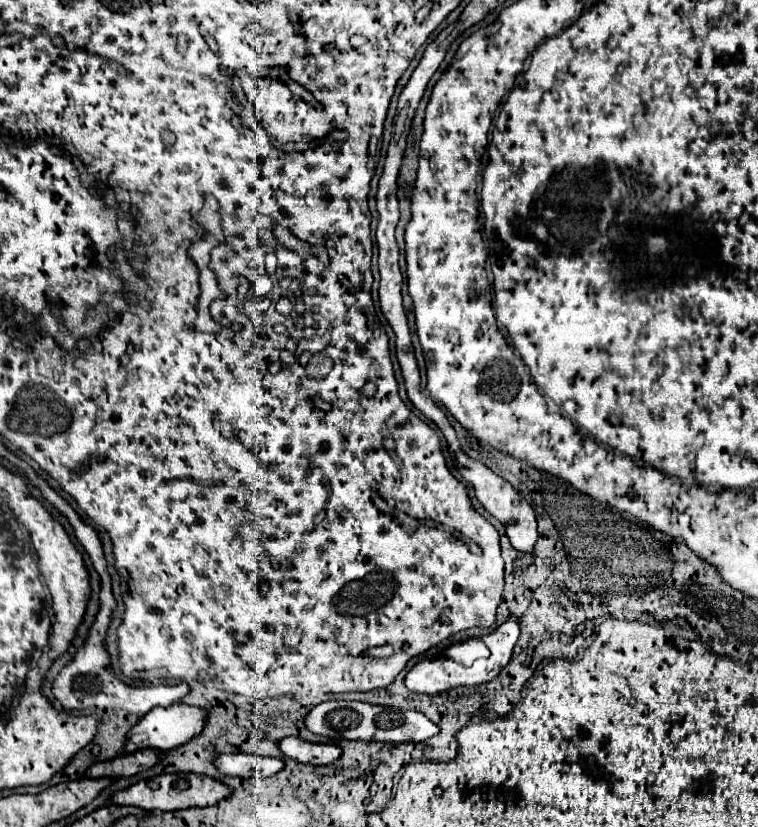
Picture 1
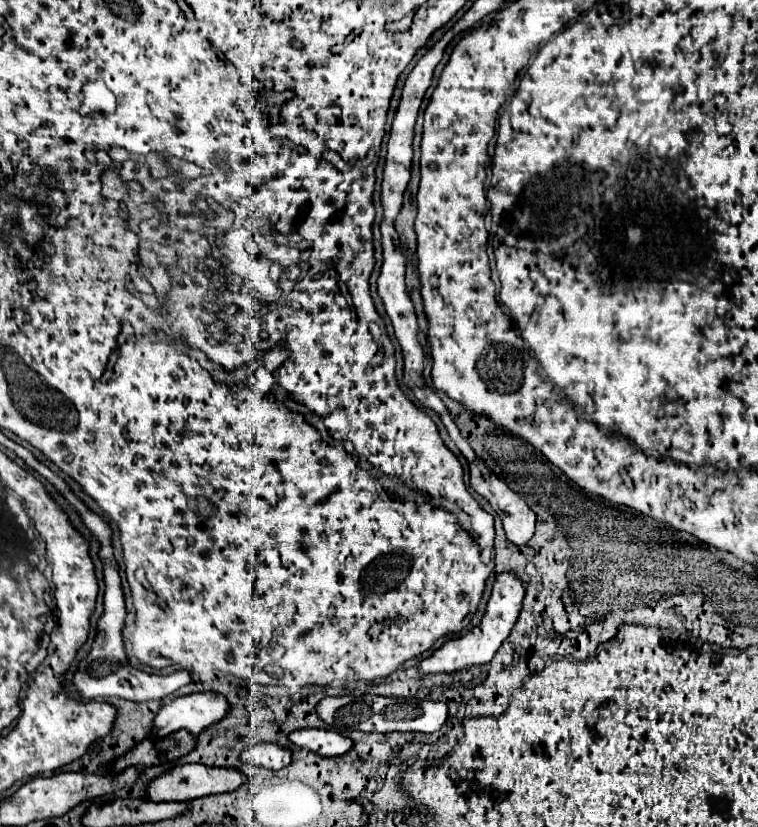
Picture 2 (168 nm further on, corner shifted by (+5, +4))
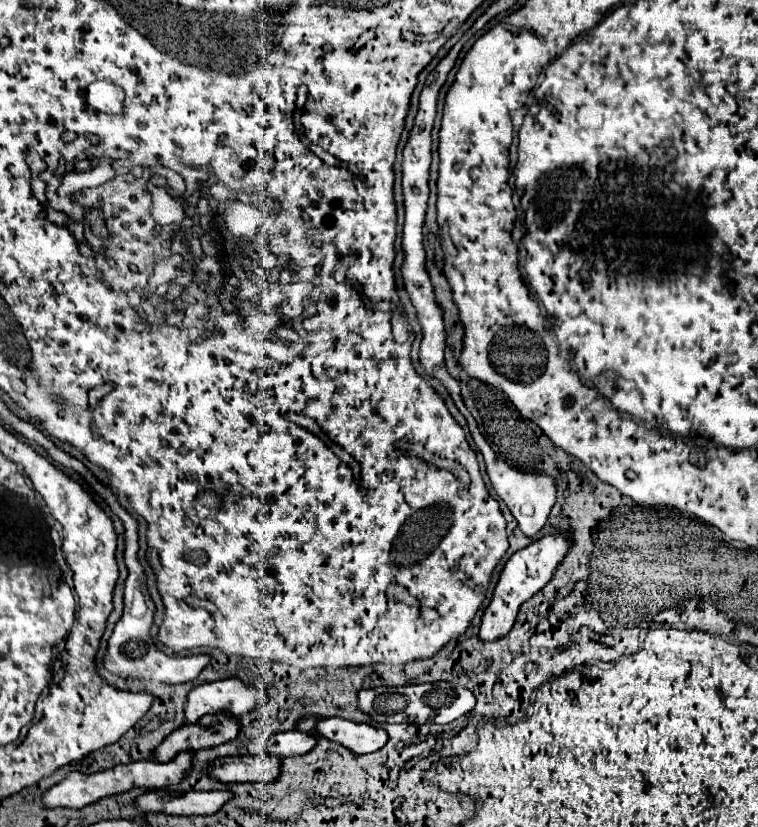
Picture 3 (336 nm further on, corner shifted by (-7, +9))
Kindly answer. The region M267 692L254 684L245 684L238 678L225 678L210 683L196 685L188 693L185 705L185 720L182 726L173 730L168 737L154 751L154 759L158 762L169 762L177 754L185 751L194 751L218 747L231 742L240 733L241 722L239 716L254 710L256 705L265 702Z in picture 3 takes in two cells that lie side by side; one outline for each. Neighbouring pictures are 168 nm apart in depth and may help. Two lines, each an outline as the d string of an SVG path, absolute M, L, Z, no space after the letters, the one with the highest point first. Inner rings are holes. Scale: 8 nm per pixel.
M233 677L219 679L196 685L188 693L185 720L190 723L198 722L204 715L223 711L236 717L243 716L266 699L265 689L258 688L254 684L245 684Z
M218 712L204 715L198 722L185 722L173 730L154 751L154 759L158 762L169 762L177 754L218 747L231 742L240 733L239 717L229 713Z

